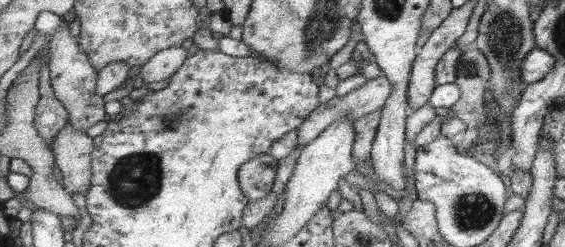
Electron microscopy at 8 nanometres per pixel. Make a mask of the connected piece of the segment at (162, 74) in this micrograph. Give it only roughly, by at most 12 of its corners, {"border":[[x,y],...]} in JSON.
{"border":[[188,49],[162,50],[142,66],[145,83],[169,79],[180,70]]}

